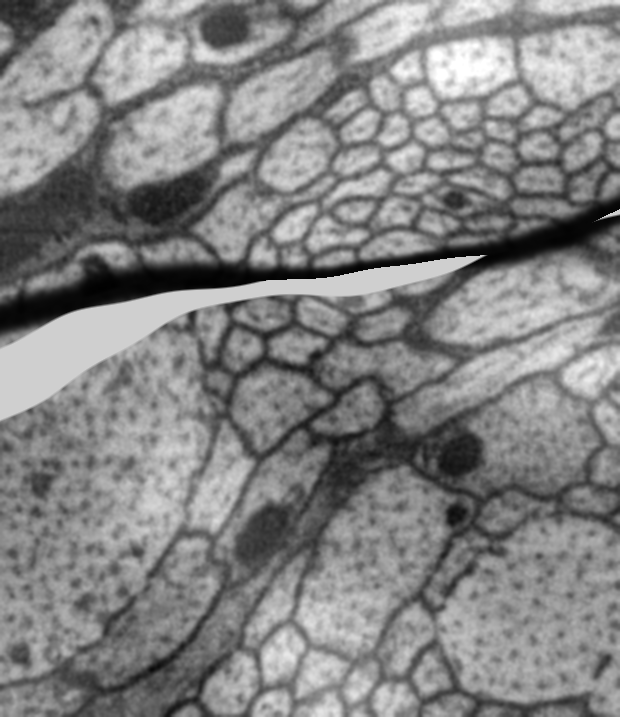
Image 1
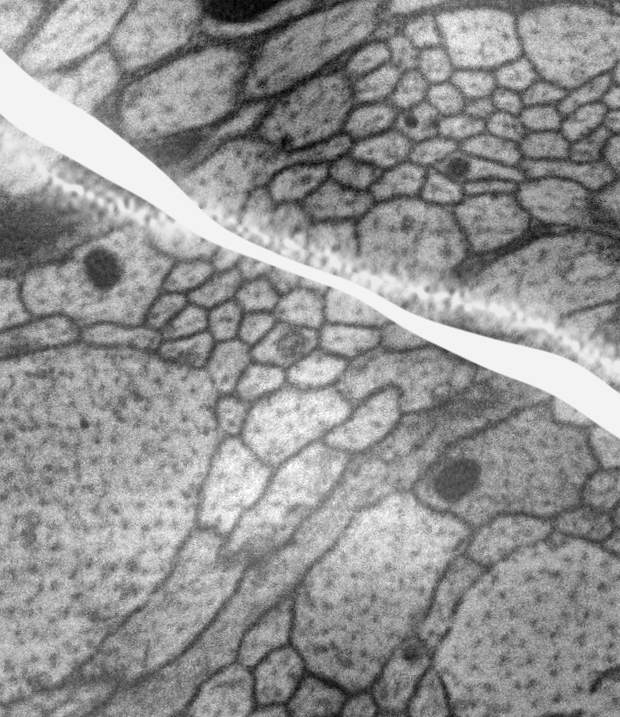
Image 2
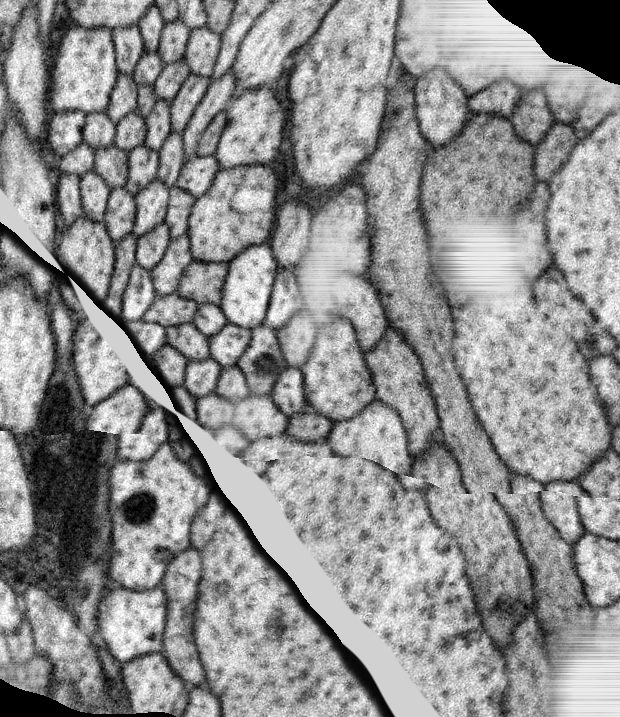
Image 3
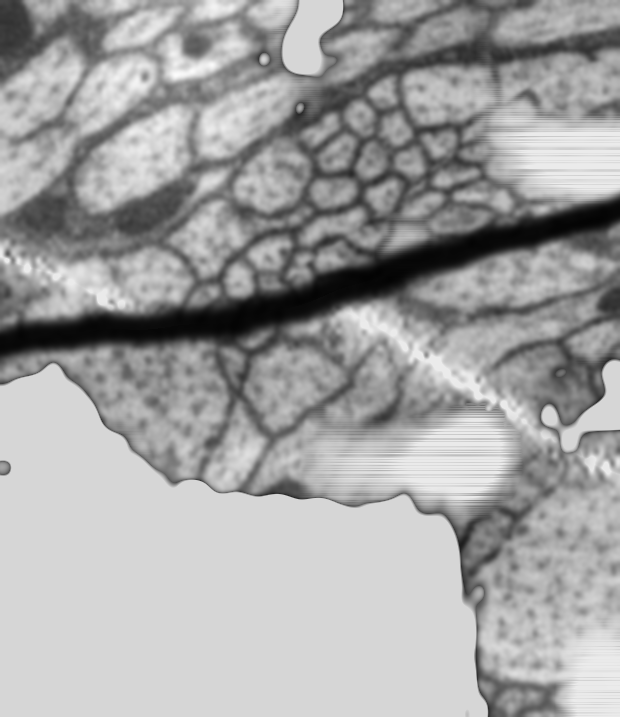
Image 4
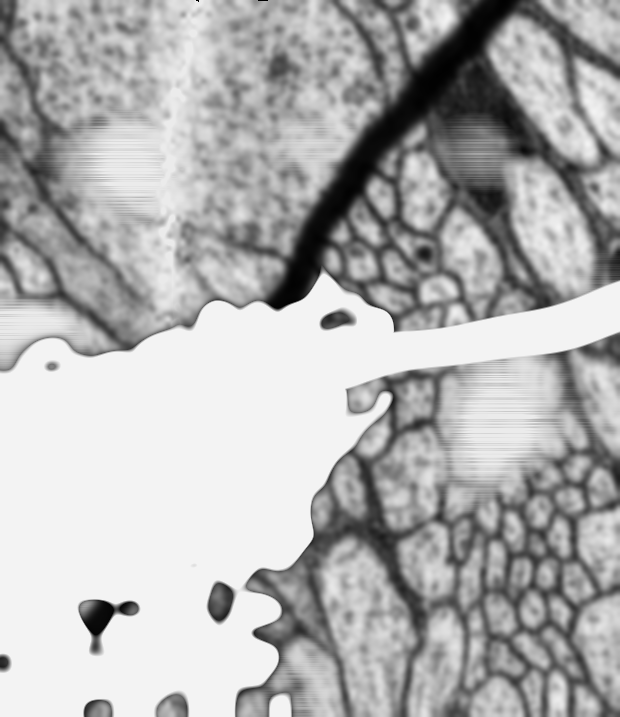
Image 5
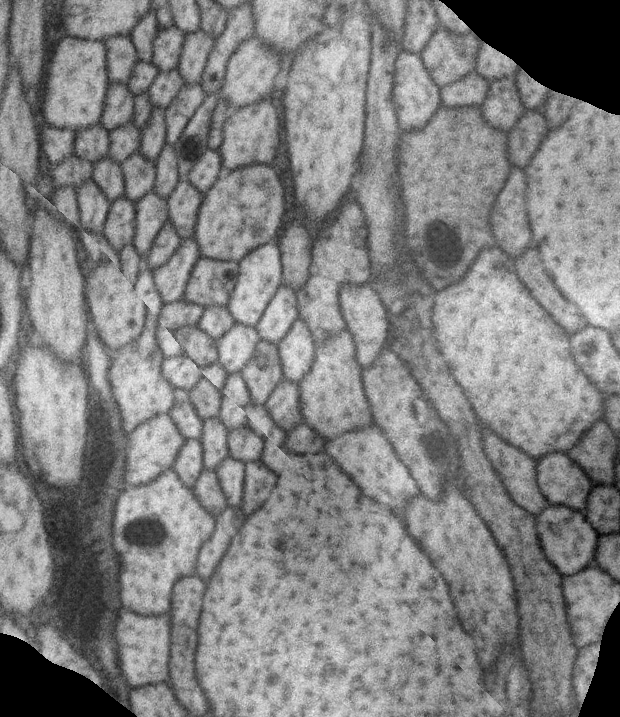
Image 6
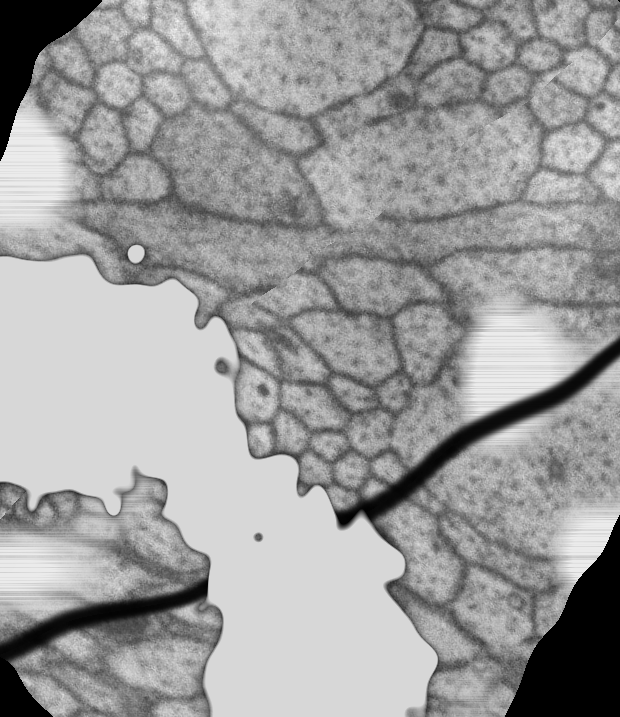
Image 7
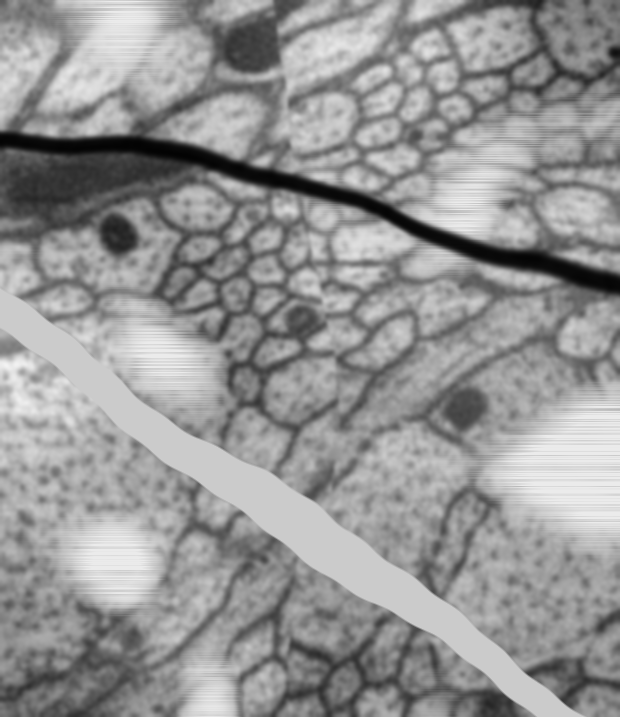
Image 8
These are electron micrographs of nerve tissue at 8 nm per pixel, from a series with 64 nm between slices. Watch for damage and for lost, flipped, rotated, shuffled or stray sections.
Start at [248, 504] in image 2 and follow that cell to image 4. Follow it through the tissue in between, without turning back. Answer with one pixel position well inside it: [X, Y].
[235, 460]

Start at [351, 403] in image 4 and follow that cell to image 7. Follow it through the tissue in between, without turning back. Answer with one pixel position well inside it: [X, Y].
[284, 293]

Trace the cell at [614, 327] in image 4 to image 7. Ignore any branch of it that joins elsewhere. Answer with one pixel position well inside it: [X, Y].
[139, 179]

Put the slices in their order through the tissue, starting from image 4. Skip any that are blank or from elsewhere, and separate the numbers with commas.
4, 1, 6, 2, 8, 3, 5, 7

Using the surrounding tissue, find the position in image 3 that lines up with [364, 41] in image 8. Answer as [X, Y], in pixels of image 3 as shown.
[32, 197]

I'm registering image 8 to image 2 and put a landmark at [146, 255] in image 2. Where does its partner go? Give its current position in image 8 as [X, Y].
[155, 228]

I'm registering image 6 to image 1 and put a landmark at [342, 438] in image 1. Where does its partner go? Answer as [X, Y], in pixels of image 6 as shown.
[388, 345]

